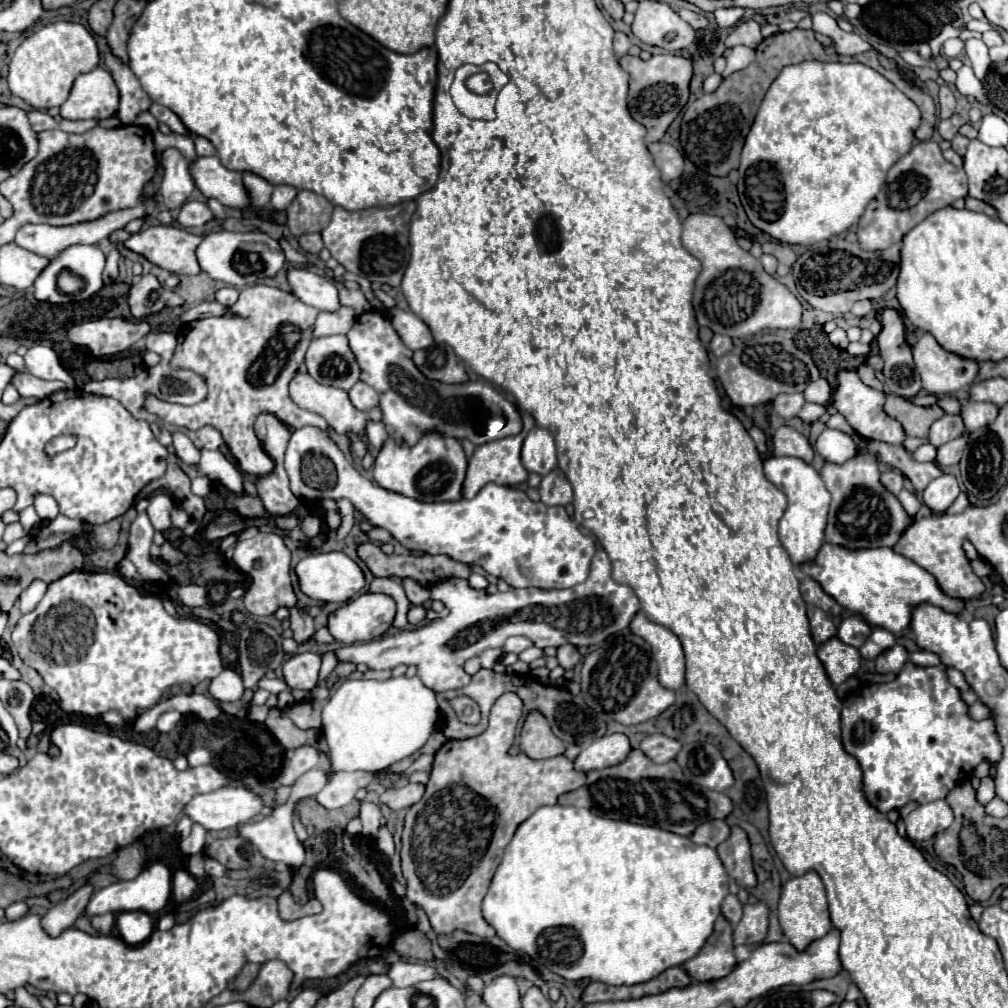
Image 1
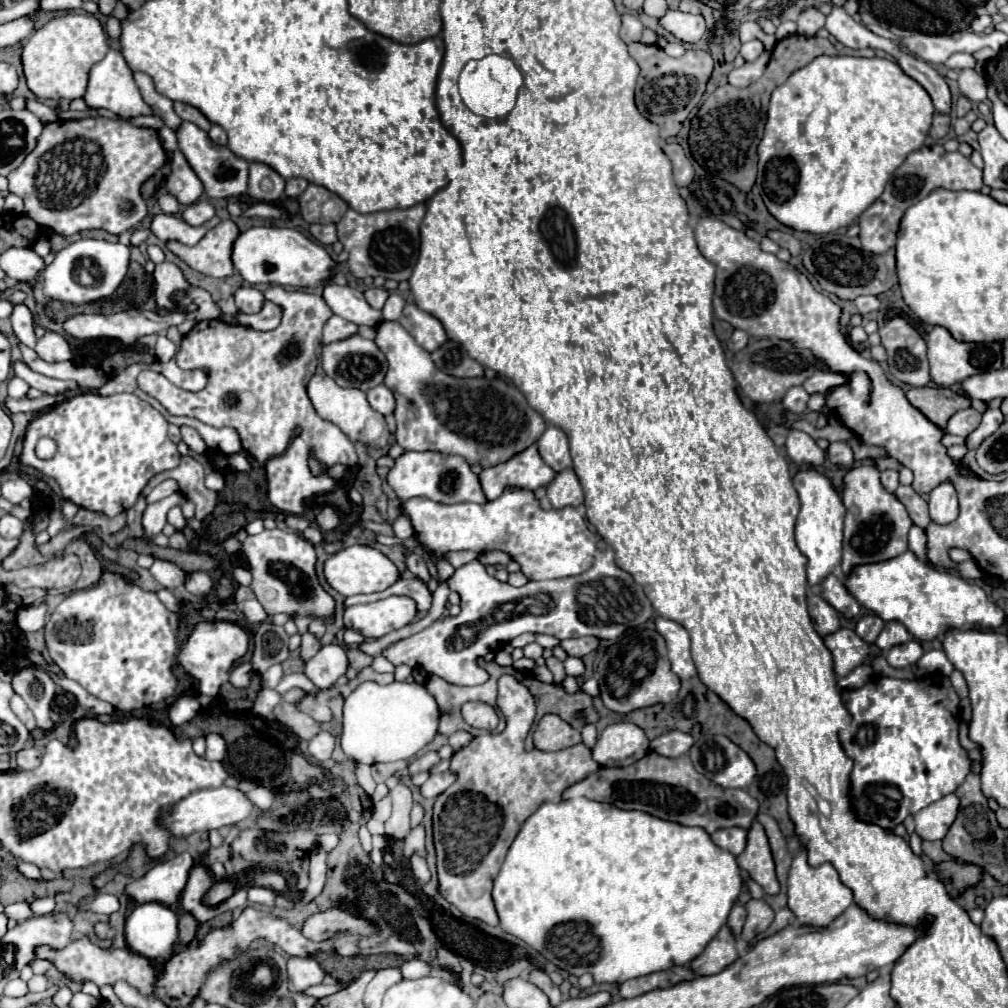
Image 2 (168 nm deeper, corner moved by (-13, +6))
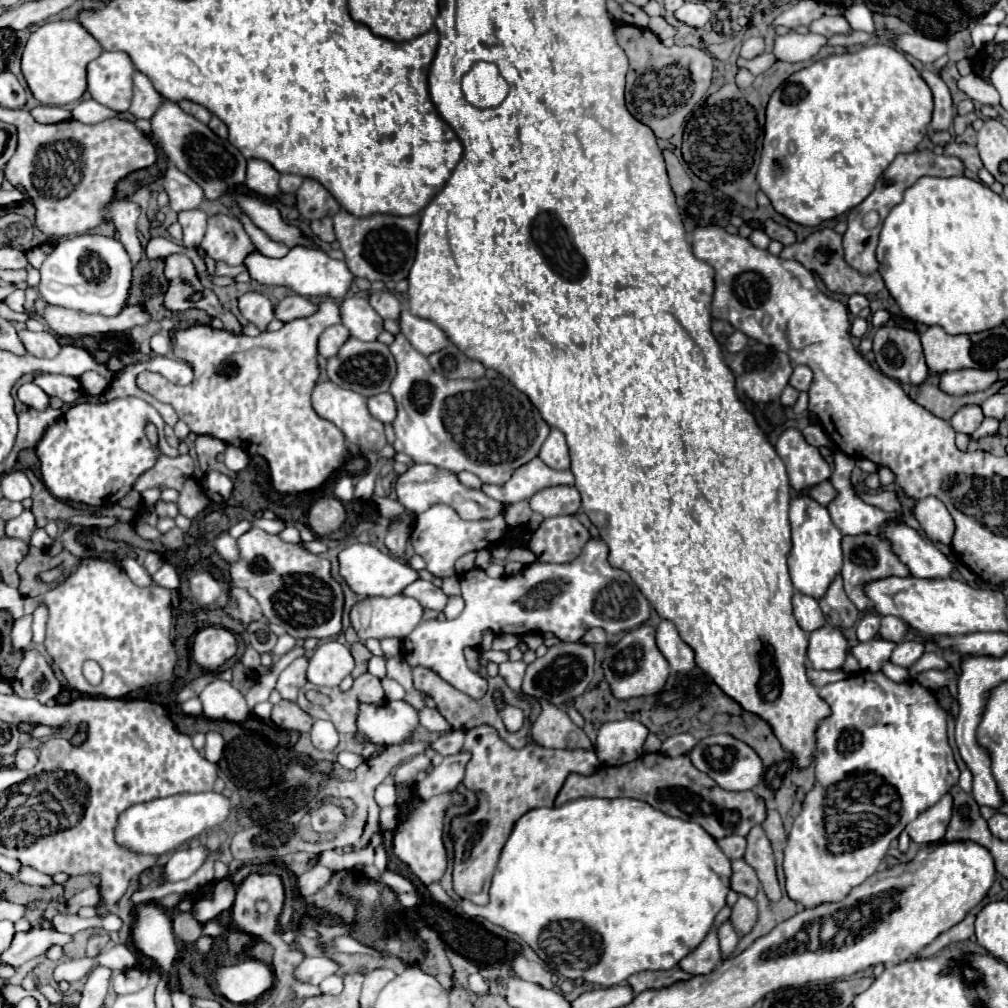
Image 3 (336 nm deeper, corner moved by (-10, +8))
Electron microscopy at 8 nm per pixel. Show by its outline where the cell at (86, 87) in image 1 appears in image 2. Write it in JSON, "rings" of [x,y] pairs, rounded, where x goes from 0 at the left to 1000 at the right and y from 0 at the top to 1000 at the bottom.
{"rings":[[[110,49],[102,61],[94,63],[88,72],[88,84],[84,92],[84,102],[92,108],[108,108],[118,116],[136,116],[136,114],[152,114],[152,108],[140,98],[140,92],[132,80],[132,70],[116,49]]]}

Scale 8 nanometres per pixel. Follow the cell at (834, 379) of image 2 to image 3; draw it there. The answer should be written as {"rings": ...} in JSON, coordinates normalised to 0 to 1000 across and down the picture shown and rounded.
{"rings":[[[790,362],[784,374],[784,382],[792,388],[802,388],[802,382],[806,380],[806,368],[798,362]]]}

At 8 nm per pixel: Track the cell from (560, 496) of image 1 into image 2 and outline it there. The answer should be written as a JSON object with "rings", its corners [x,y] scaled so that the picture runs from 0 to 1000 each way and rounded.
{"rings":[[[561,465],[551,471],[543,483],[543,493],[551,505],[557,503],[574,503],[578,499],[578,485],[568,465]]]}

